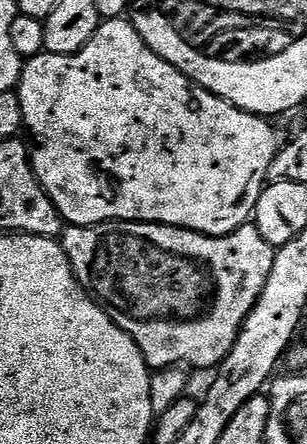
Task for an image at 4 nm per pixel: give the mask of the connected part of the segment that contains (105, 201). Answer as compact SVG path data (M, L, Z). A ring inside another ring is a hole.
M121 17L119 19L105 19L101 22L99 29L94 33L94 37L90 37L90 41L78 53L73 55L35 55L33 59L27 60L23 64L20 81L18 84L18 94L22 101L22 117L27 134L32 134L30 158L32 161L32 172L36 175L36 180L43 185L44 191L52 198L52 204L60 210L60 218L65 224L73 227L93 227L96 223L164 223L168 227L184 227L188 231L197 231L203 235L229 235L234 233L240 227L245 226L253 218L256 210L256 203L260 200L260 194L263 193L268 178L268 170L270 169L270 161L274 161L274 157L280 151L282 139L276 136L276 131L271 127L269 120L262 115L252 115L248 111L236 107L233 103L226 102L225 99L219 99L216 95L211 95L204 87L199 87L197 83L187 79L174 65L170 65L162 57L158 57L158 53L152 51L152 46L147 43L138 33L138 29L133 25L131 18Z

